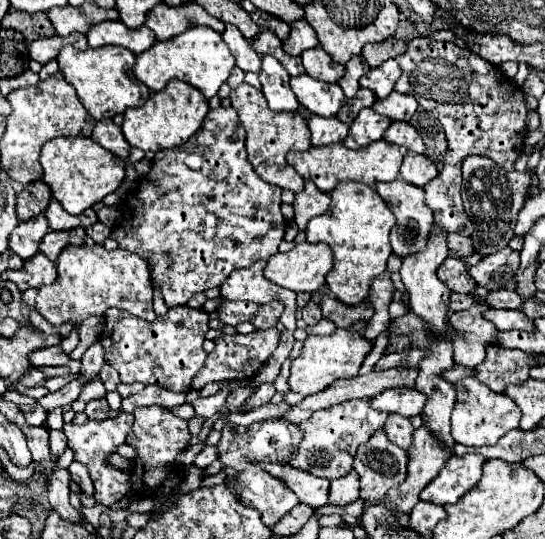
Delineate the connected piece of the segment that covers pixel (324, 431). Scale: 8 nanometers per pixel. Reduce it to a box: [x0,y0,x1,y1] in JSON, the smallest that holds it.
[290,399,388,479]

